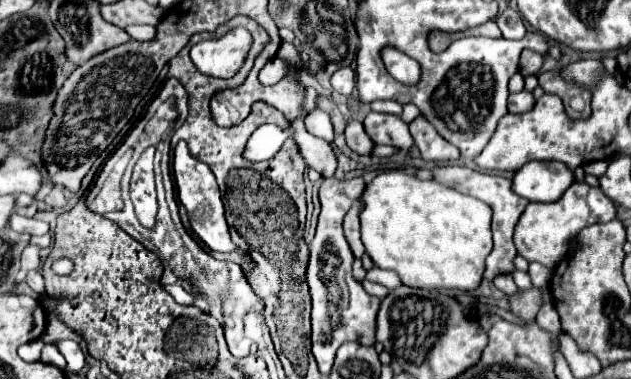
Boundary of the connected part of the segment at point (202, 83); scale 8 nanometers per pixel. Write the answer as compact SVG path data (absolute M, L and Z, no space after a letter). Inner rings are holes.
M236 16L227 23L219 26L214 32L201 32L191 36L187 45L175 56L169 60L168 78L175 77L187 90L189 94L189 116L185 120L185 124L173 134L173 142L175 140L185 140L189 146L189 152L193 156L197 156L201 162L209 164L209 168L213 170L221 194L223 194L223 204L225 204L225 216L229 222L229 230L231 230L231 238L233 242L245 252L245 254L263 254L263 252L251 252L255 248L271 248L271 254L291 254L297 260L305 260L305 256L309 256L307 244L303 240L303 230L305 230L305 182L303 182L303 170L305 170L305 162L295 146L293 140L287 140L281 150L267 162L247 162L241 152L245 148L247 138L265 122L273 122L281 128L289 126L289 120L284 115L273 108L271 104L265 102L255 102L251 114L237 126L231 128L223 128L217 126L213 116L211 116L211 108L209 102L213 98L213 94L217 94L219 90L231 88L231 82L235 86L239 86L253 60L257 58L257 54L263 50L263 46L268 42L268 35L261 30L251 18L245 16ZM237 26L245 26L253 36L253 44L249 48L249 56L245 58L243 66L239 68L239 72L231 78L231 80L219 80L219 78L211 78L201 74L191 60L189 60L189 50L199 40L209 38L209 36L221 36L229 30L233 30ZM257 238L277 238L279 244L267 244L273 240L257 240Z

